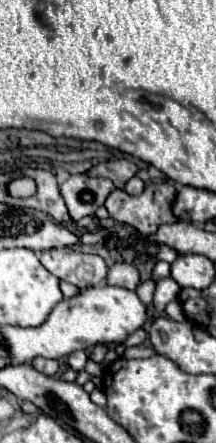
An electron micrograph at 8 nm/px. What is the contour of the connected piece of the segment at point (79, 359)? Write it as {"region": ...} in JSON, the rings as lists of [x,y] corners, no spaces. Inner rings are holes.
{"region":[[[75,351],[75,353],[69,355],[69,367],[71,367],[73,371],[83,371],[85,365],[87,365],[87,355],[85,355],[85,351]]]}

